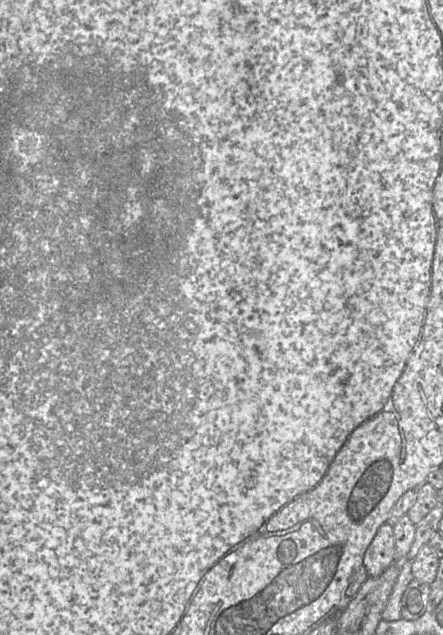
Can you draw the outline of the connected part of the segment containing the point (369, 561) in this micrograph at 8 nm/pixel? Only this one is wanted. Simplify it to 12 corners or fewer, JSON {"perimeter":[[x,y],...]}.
{"perimeter":[[382,525],[362,566],[380,576],[397,559],[393,526]]}

